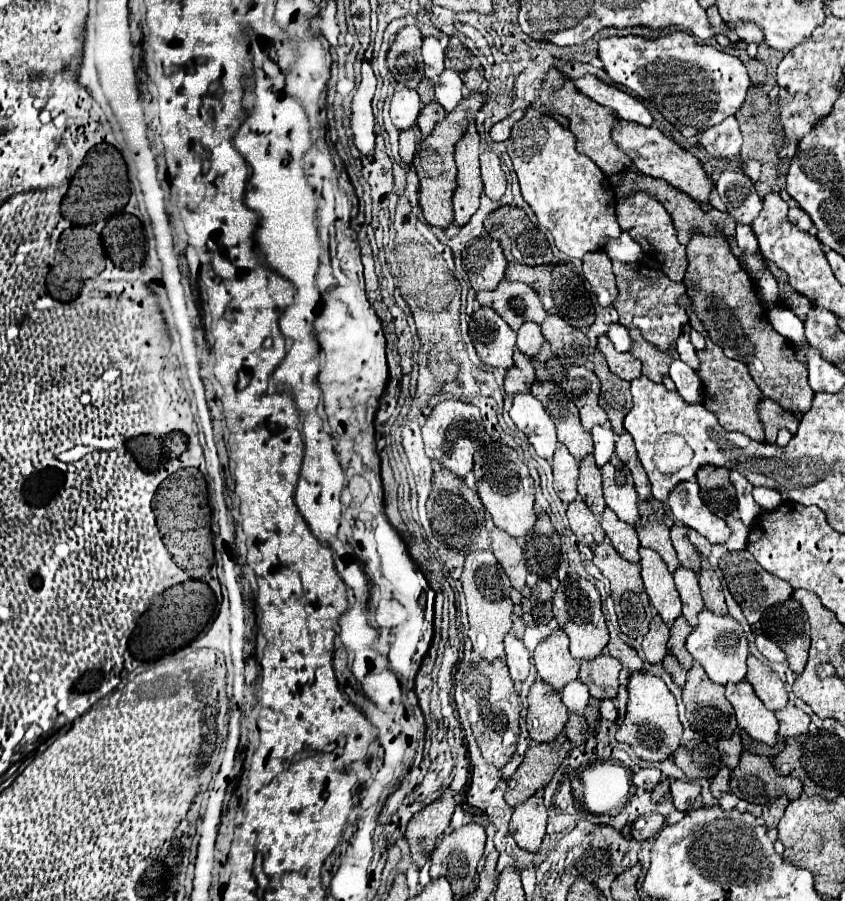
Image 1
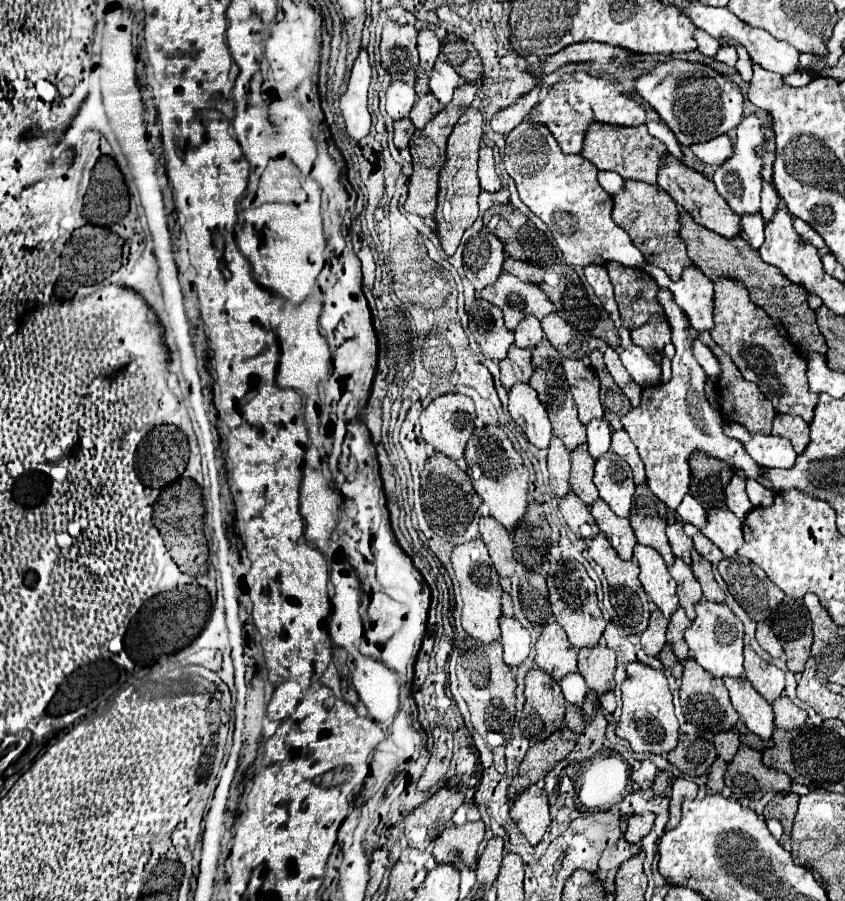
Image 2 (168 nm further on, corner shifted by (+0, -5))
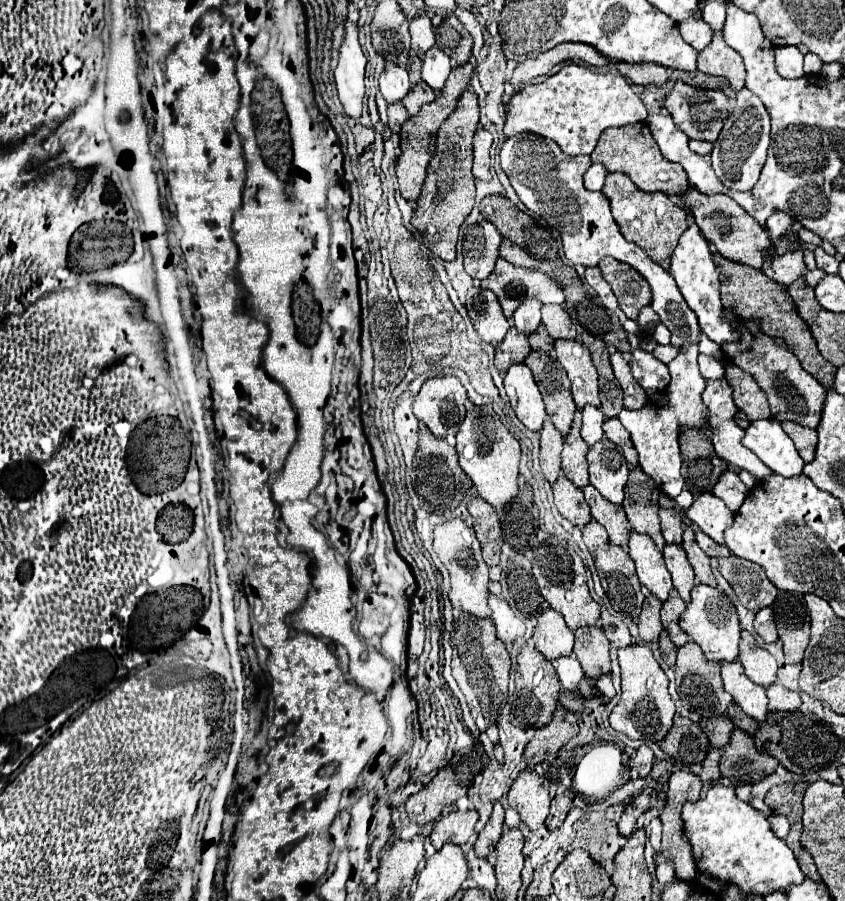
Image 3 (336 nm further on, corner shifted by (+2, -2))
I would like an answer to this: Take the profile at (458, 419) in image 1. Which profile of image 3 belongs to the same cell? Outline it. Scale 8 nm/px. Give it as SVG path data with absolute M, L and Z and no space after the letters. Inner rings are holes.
M434 376L414 396L412 410L434 436L448 438L456 436L464 420L466 398L466 388L456 376Z

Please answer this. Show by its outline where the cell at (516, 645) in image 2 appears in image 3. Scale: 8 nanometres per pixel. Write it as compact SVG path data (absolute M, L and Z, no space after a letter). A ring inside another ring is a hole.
M488 594L488 606L492 610L492 622L496 626L498 638L504 644L510 644L510 642L514 642L516 638L520 638L524 634L524 630L526 630L524 622L516 618L516 614L512 612L512 608L508 606L506 600L502 600L494 594Z

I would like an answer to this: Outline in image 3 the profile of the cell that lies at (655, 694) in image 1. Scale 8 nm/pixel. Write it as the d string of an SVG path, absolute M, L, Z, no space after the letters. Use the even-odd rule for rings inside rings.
M632 644L618 650L618 660L622 668L622 696L610 714L610 726L632 740L660 742L672 726L674 700L668 694L668 676L656 662L650 646Z

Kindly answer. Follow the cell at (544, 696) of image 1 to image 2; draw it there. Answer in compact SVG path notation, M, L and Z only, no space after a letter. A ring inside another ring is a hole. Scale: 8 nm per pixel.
M540 669L526 675L526 703L520 719L520 731L528 739L544 741L558 731L564 721L564 695L558 681Z

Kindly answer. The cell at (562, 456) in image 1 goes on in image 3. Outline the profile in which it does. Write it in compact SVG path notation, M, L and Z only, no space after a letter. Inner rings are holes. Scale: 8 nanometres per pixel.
M546 418L540 430L540 468L550 484L556 482L560 474L560 452L562 452L564 438L554 428L554 424Z

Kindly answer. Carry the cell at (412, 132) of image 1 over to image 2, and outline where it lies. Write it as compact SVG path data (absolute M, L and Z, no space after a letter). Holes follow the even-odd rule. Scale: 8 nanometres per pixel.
M408 117L396 121L394 123L394 145L396 145L396 149L400 149L400 151L408 149L408 141L414 135L414 131L416 129L412 127L412 121Z

